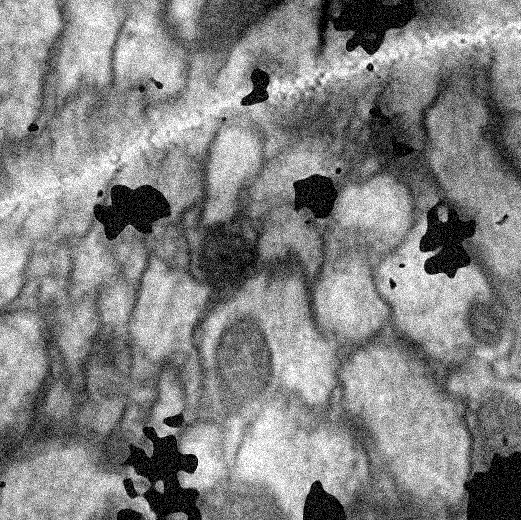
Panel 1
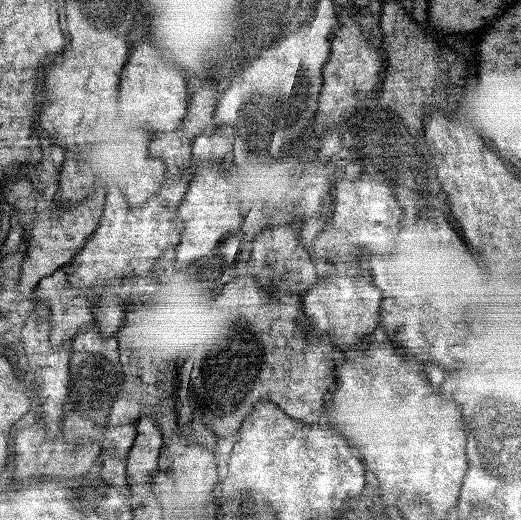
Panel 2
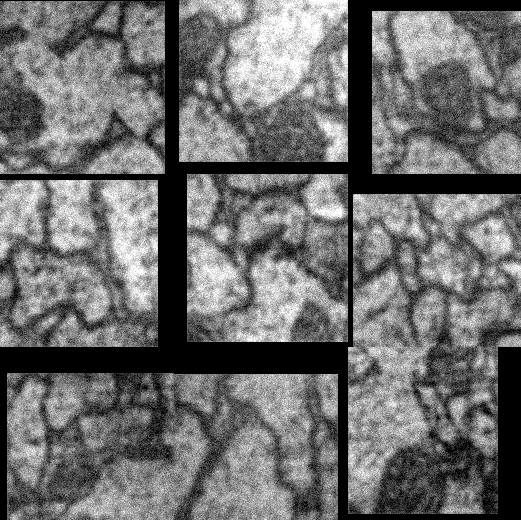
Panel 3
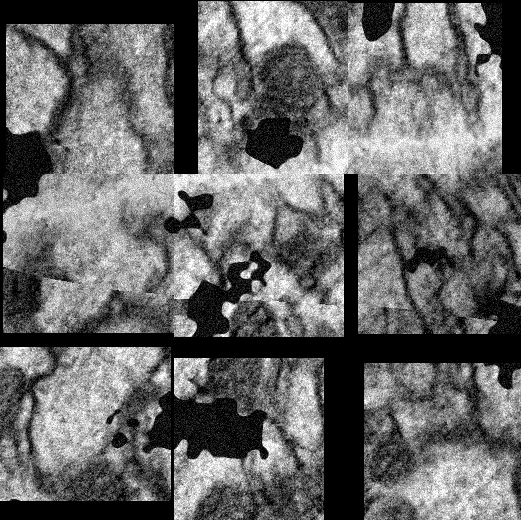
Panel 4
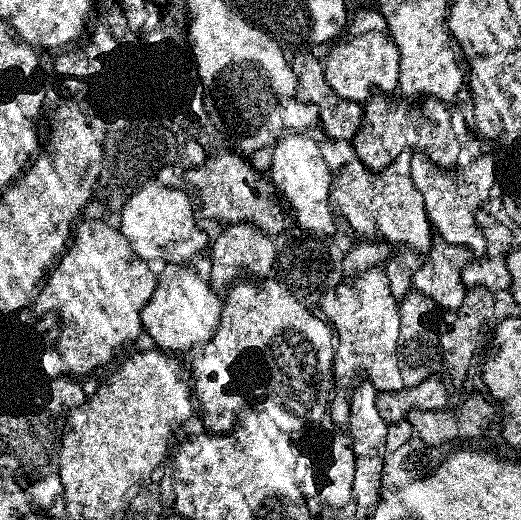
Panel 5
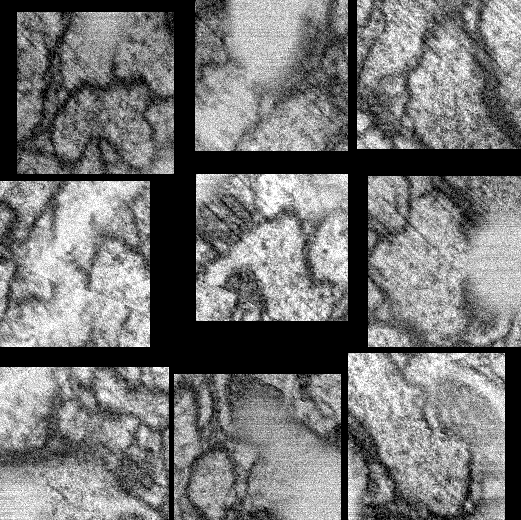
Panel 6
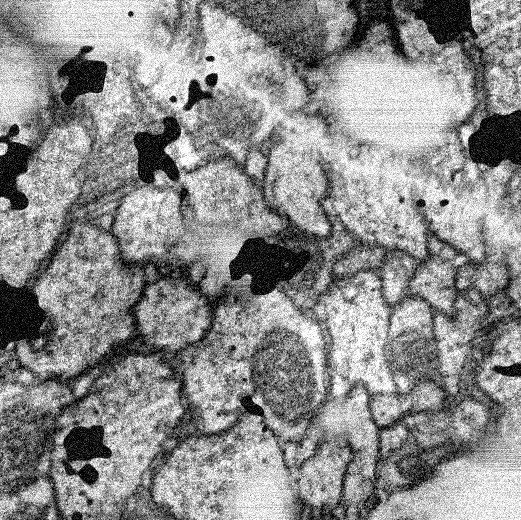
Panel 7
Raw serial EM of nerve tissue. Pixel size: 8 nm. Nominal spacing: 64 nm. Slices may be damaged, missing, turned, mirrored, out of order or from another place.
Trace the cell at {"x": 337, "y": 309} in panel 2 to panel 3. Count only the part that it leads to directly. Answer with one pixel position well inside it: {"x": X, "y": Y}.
{"x": 218, "y": 287}

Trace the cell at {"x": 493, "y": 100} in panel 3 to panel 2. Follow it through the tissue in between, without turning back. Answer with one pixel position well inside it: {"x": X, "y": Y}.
{"x": 212, "y": 148}

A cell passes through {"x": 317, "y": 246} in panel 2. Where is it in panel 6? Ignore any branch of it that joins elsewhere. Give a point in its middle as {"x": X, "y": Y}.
{"x": 375, "y": 194}

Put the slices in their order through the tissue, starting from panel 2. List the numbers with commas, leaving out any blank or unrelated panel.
2, 7, 5, 1, 6, 4, 3

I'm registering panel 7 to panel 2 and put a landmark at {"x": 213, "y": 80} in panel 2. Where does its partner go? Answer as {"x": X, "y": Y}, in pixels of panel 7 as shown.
{"x": 311, "y": 65}

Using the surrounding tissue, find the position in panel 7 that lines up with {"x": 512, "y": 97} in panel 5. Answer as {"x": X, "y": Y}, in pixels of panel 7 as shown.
{"x": 520, "y": 101}

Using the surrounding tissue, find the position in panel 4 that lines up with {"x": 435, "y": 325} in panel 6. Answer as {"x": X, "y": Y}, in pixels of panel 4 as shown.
{"x": 65, "y": 326}

